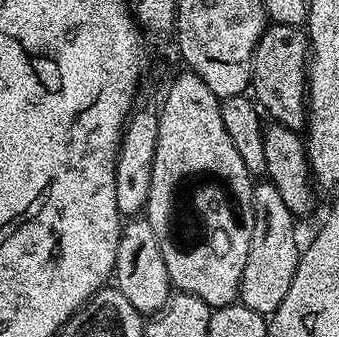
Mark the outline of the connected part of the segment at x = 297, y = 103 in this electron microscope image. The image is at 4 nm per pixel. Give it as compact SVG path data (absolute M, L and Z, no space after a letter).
M268 24L253 55L251 84L254 100L270 120L299 131L307 124L307 62L309 42L300 26Z

